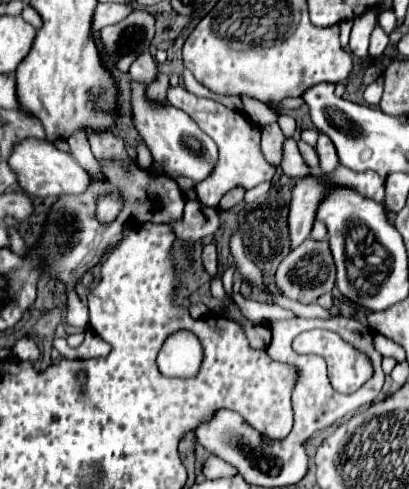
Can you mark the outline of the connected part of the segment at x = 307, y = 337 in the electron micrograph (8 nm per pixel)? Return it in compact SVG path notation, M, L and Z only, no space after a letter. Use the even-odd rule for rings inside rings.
M309 330L309 332L299 334L293 342L293 350L301 352L301 354L319 354L324 357L327 363L328 377L331 378L331 386L341 394L351 394L353 390L359 390L373 374L369 358L344 342L339 334L329 332L329 330Z

